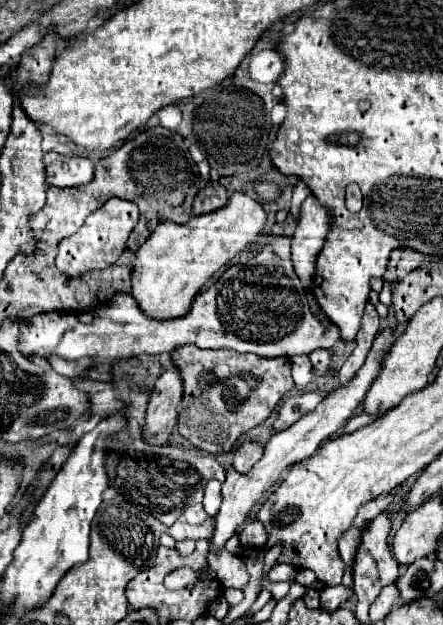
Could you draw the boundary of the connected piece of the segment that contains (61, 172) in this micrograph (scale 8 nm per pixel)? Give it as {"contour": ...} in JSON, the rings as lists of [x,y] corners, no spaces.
{"contour":[[[56,152],[44,154],[46,180],[52,186],[82,186],[94,178],[96,162],[84,156],[62,156]]]}

